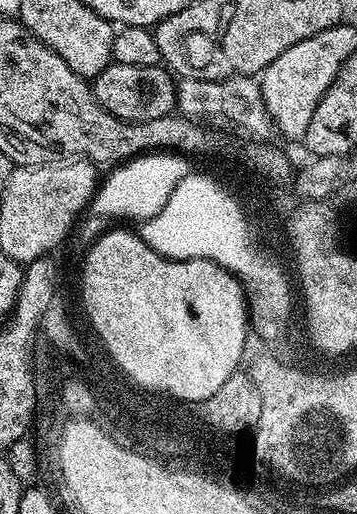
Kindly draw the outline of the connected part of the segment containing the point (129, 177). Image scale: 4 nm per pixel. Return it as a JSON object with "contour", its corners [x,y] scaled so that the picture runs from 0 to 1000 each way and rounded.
{"contour":[[[479,296],[406,298],[322,323],[291,352],[272,362],[252,411],[297,426],[381,426],[387,434],[448,414],[471,395],[499,356],[535,339],[535,317],[518,304]]]}

